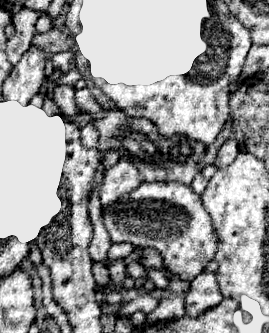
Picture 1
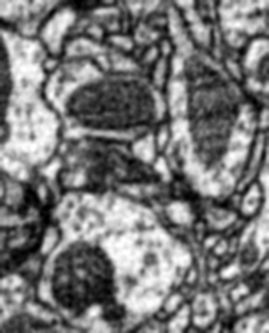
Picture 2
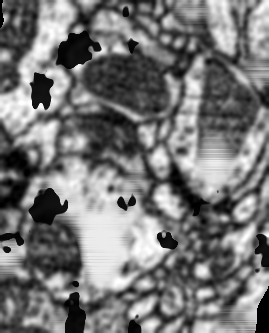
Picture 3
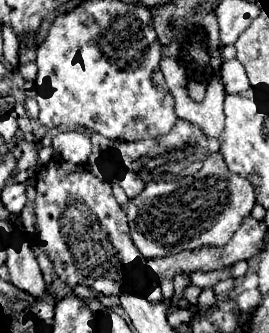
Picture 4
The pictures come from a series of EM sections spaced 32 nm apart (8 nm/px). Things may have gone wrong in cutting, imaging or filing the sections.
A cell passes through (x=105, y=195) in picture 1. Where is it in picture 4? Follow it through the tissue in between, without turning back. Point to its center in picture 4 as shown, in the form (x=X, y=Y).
(x=130, y=184)

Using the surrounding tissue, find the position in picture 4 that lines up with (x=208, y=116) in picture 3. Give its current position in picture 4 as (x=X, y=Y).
(x=104, y=236)

